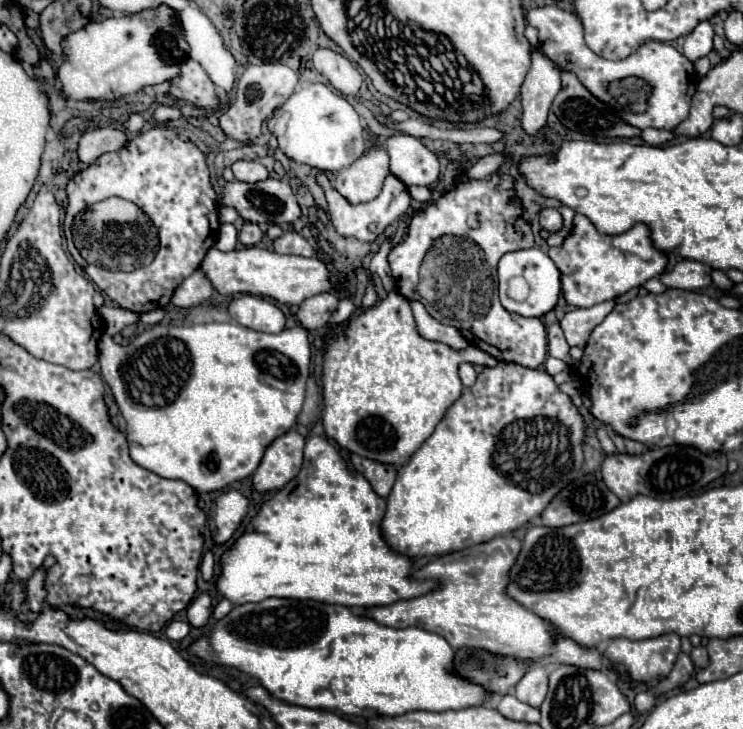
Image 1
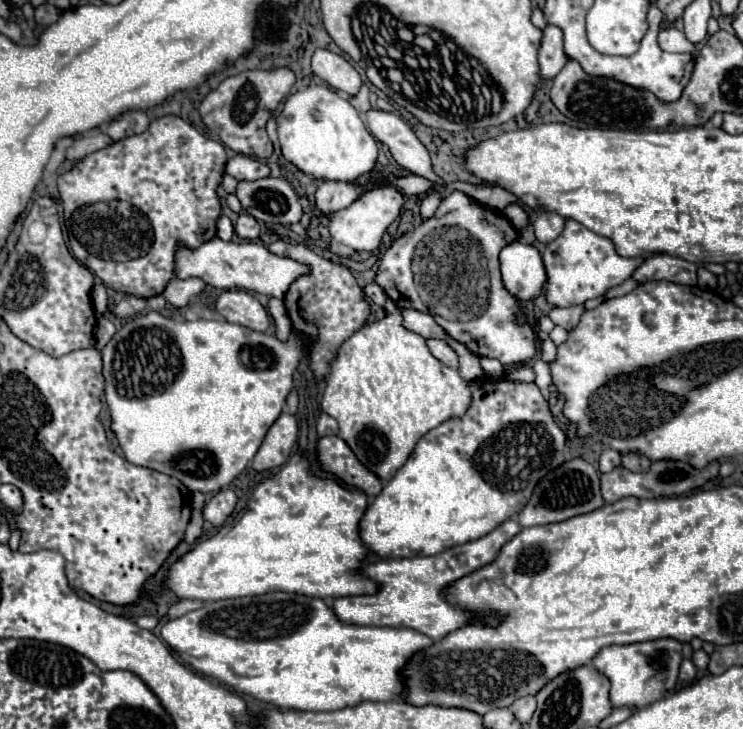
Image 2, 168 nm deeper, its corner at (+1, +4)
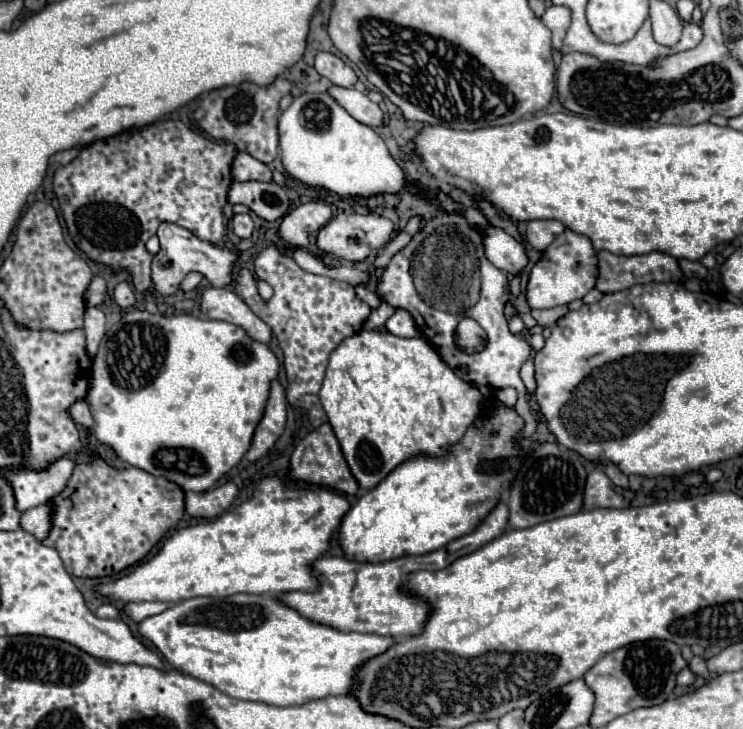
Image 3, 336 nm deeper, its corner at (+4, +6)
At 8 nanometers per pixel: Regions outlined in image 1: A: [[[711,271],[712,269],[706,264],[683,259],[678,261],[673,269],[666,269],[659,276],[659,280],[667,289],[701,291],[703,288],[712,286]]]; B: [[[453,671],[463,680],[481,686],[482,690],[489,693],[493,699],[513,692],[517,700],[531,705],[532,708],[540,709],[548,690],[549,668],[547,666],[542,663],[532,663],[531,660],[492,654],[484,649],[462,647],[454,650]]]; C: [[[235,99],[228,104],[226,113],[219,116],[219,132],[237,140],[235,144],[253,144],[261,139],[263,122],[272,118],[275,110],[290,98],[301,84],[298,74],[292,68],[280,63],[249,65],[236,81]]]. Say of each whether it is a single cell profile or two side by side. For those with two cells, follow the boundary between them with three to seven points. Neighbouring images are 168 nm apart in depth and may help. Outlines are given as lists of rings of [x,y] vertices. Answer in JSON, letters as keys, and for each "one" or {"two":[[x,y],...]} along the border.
{"A":"one","B":{"two":[[532,663],[515,684],[512,689],[513,691]]},"C":"one"}

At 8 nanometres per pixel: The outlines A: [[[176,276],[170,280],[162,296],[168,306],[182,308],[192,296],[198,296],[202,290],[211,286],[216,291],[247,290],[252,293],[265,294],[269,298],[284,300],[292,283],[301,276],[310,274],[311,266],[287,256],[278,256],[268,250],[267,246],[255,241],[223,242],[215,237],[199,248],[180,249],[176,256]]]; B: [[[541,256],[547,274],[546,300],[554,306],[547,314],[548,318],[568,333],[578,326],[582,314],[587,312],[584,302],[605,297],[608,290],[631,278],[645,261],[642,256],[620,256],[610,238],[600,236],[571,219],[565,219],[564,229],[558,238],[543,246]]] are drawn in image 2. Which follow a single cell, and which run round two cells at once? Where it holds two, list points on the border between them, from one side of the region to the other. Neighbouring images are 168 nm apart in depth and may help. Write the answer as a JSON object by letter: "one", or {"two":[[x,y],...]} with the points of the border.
{"A":{"two":[[177,277],[199,277],[208,287]]},"B":{"two":[[583,304],[568,306],[554,307]]}}

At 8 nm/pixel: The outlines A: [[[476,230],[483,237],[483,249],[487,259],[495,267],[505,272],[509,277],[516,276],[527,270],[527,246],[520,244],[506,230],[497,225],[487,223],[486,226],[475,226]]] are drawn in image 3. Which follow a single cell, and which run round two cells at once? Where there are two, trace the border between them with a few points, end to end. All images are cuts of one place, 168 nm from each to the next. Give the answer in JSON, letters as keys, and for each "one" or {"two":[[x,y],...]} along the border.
{"A":"one"}

